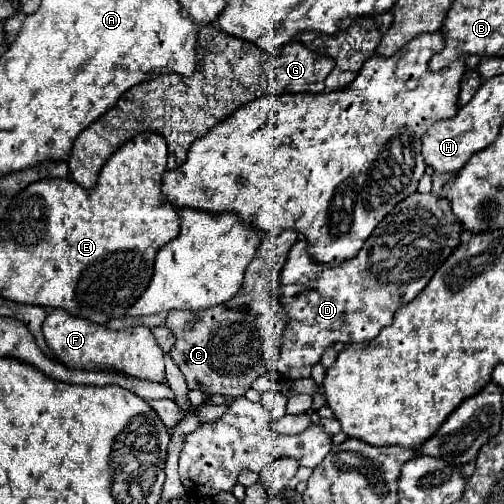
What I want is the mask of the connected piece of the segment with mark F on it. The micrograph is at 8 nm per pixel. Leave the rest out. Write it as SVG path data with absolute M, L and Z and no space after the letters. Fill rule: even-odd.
M52 309L46 317L44 337L56 357L68 367L76 369L120 369L128 375L136 375L138 379L164 383L164 357L160 345L156 345L156 337L144 325L128 329L128 331L112 331L106 325L98 325L88 319L80 319L70 315L64 309Z

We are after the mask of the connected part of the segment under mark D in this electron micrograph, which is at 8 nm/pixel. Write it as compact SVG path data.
M412 193L384 221L376 231L368 237L364 247L358 251L356 257L340 263L340 265L324 265L310 257L308 243L304 239L296 241L296 245L288 253L288 261L280 275L278 293L282 295L284 303L288 305L290 323L284 329L282 335L282 355L278 359L276 371L286 379L302 379L310 377L312 365L316 365L334 341L342 343L368 343L372 341L382 327L392 325L392 317L398 307L410 303L432 279L436 269L446 261L446 257L452 253L452 249L460 243L462 223L456 219L456 215L450 209L450 203L428 193Z

